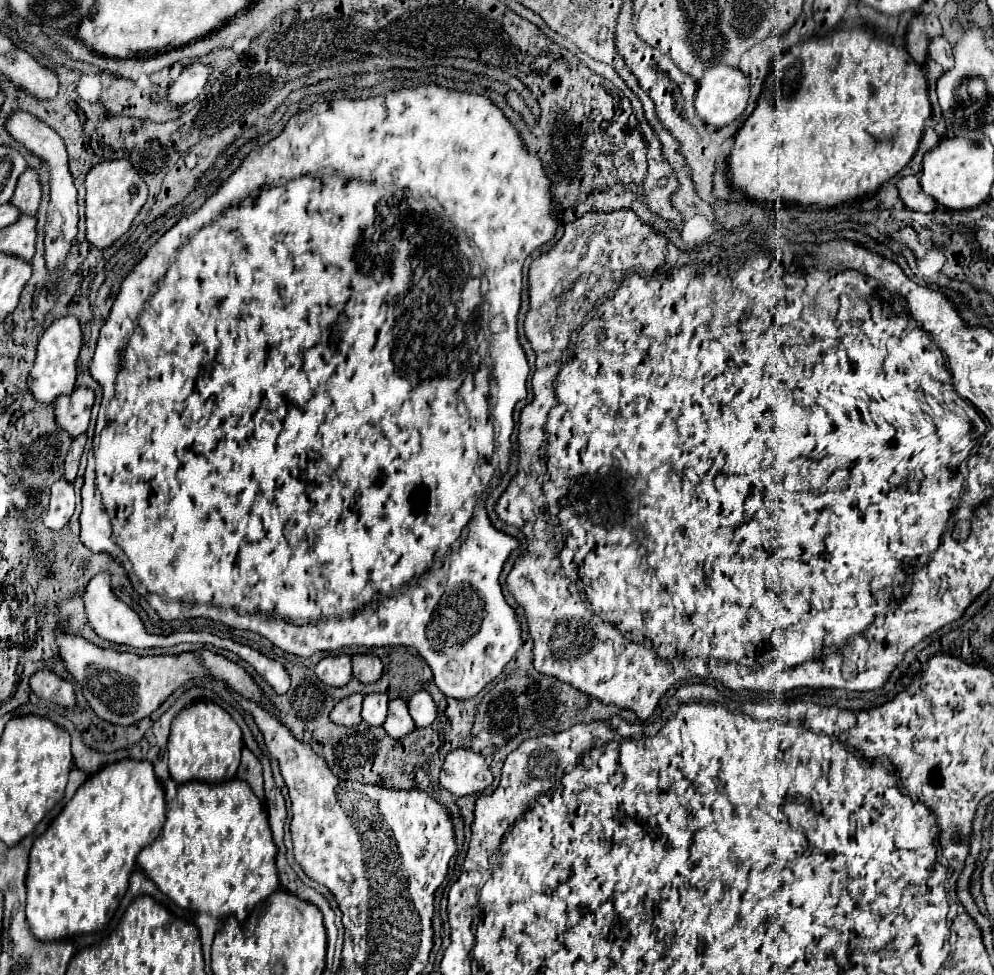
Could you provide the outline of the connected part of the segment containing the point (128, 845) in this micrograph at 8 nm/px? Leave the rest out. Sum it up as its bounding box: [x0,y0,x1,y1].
[26,758,166,940]

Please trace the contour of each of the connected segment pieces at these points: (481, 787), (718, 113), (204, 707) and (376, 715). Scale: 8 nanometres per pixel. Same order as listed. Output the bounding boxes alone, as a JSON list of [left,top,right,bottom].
[[438,748,492,796],[694,64,750,130],[168,702,242,782],[362,694,388,726]]

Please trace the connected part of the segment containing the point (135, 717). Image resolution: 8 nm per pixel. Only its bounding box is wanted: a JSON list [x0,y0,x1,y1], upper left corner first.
[54,624,202,726]

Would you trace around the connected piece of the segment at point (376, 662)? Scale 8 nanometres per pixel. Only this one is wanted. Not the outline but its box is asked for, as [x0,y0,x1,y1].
[352,654,382,684]

